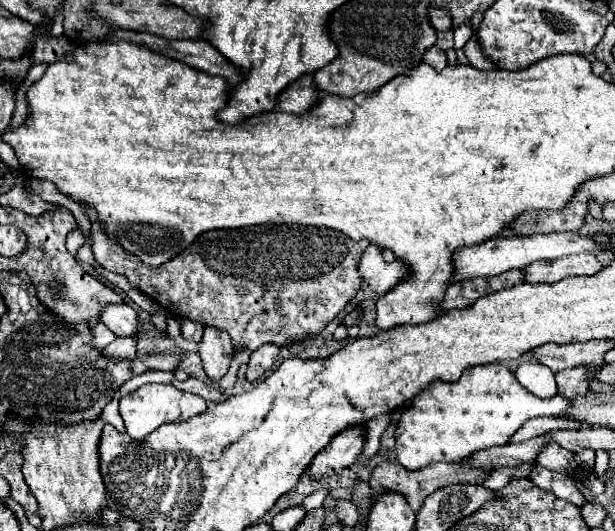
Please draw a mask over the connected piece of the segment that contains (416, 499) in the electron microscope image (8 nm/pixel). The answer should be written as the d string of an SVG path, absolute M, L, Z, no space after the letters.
M382 461L372 471L370 487L372 487L372 493L384 491L384 489L398 491L398 493L402 493L406 497L410 507L414 511L418 511L422 507L422 501L430 493L434 493L436 489L452 485L452 483L482 483L490 473L492 473L492 469L488 469L488 473L484 473L484 469L468 469L468 465L464 465L464 461L460 461L460 465L426 465L424 469L418 469L418 471L412 471L412 473L408 473L408 469L404 469L398 461Z

